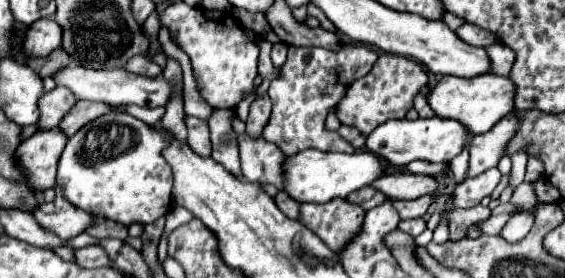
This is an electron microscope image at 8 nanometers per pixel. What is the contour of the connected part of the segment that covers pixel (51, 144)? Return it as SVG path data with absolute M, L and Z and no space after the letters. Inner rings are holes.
M55 127L49 131L37 131L33 137L25 139L25 143L21 143L17 149L17 161L21 163L21 171L27 175L31 187L37 191L55 187L57 163L67 141L69 137L61 135L61 131Z

